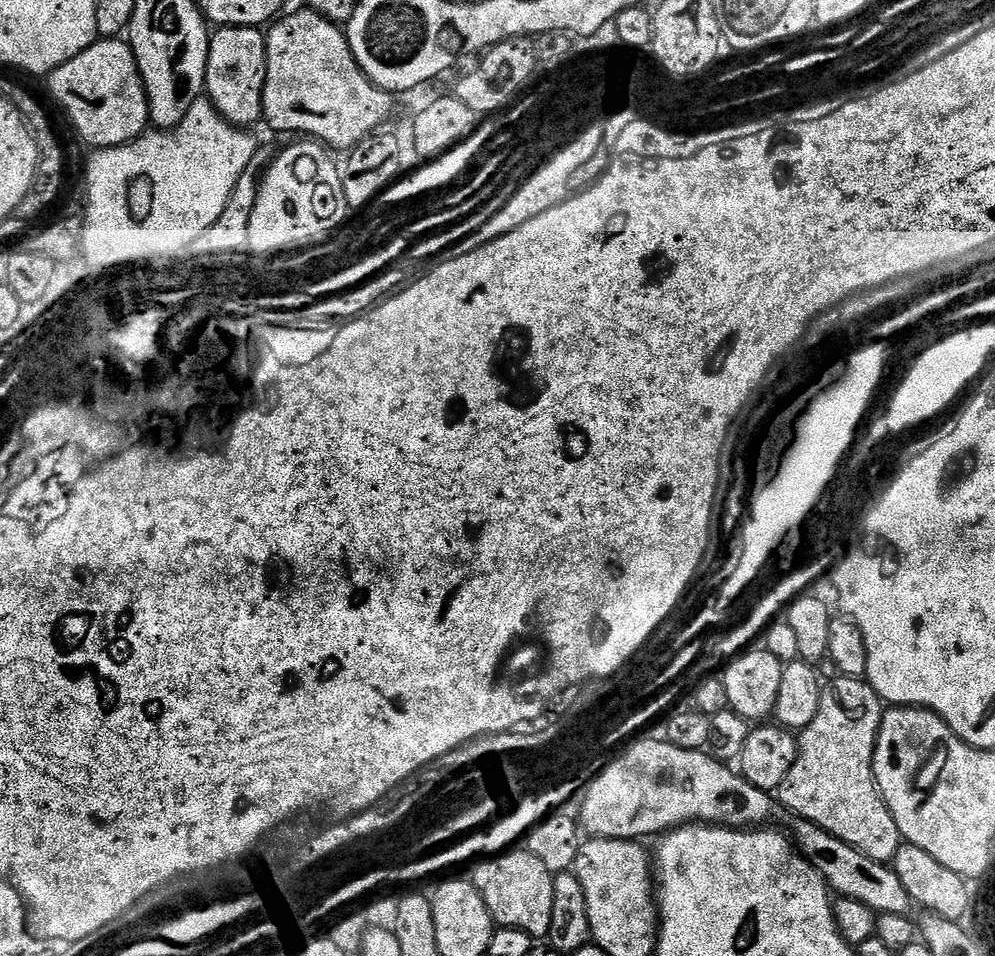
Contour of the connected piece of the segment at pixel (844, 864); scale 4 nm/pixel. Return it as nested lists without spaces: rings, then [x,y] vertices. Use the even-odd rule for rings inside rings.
[[[804,818],[797,826],[794,840],[800,851],[810,857],[812,864],[823,873],[824,879],[840,896],[858,898],[875,908],[877,913],[908,914],[913,911],[911,908],[912,904],[914,905],[914,897],[902,884],[902,878],[898,876],[891,863],[878,860],[861,848],[847,844],[841,836],[829,832],[823,824],[812,818]]]

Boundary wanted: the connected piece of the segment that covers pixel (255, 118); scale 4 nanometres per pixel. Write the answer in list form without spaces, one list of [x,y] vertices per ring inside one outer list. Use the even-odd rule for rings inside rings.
[[[217,27],[208,41],[208,65],[204,86],[207,99],[233,126],[260,124],[264,114],[266,36],[260,28]]]

